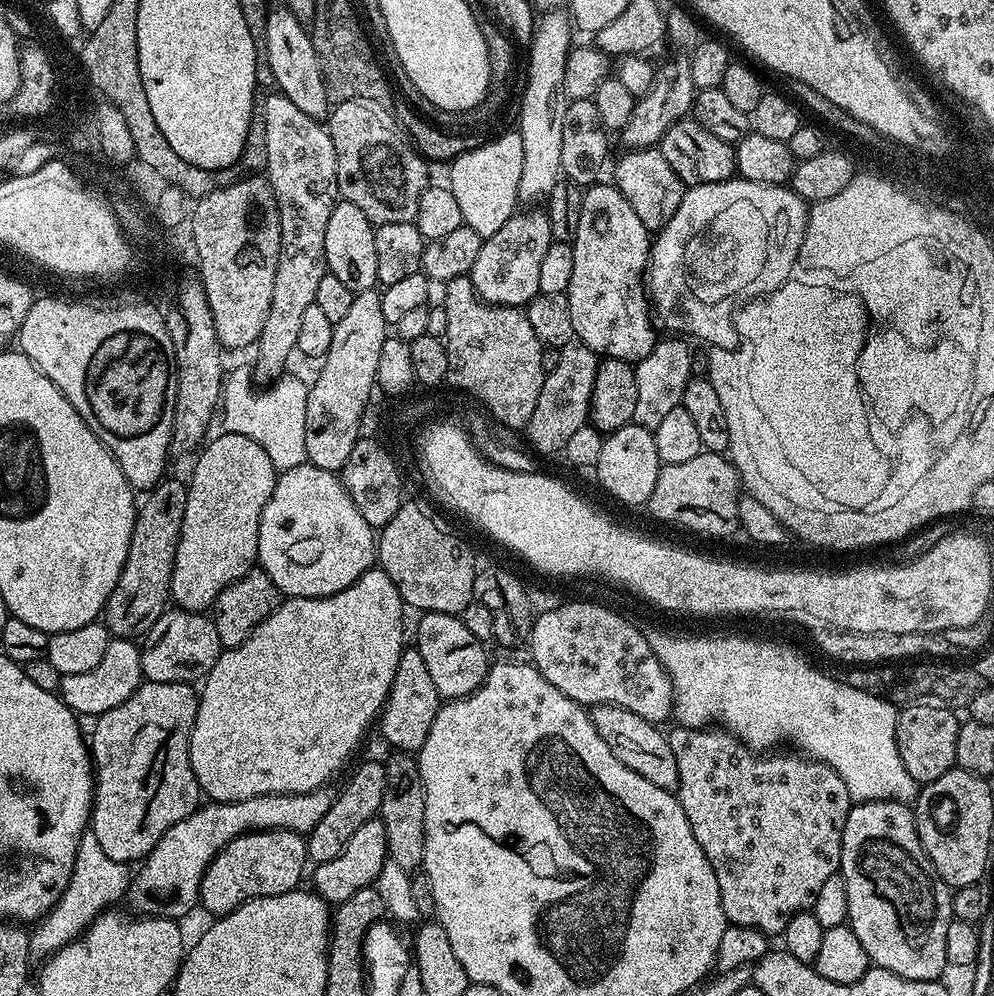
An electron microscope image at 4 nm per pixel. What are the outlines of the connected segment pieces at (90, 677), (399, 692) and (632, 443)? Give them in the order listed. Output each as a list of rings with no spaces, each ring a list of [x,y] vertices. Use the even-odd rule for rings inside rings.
[[[109,639],[106,655],[98,666],[94,666],[94,670],[60,677],[60,699],[80,718],[95,718],[106,710],[114,710],[114,706],[122,706],[122,702],[126,702],[126,698],[130,698],[144,680],[140,649],[141,645],[136,640]]]
[[[414,646],[405,647],[404,653],[398,658],[398,670],[394,670],[394,682],[388,691],[388,701],[378,717],[378,728],[380,724],[380,732],[384,735],[385,742],[389,744],[389,749],[411,754],[419,753],[421,746],[426,742],[426,734],[430,734],[430,726],[438,714],[441,703],[442,698],[438,690],[434,690],[434,681],[426,671],[426,662],[422,654]]]
[[[630,423],[604,436],[602,454],[598,454],[594,475],[614,499],[621,500],[624,504],[647,505],[654,490],[654,482],[658,482],[661,462],[652,434],[653,429]]]

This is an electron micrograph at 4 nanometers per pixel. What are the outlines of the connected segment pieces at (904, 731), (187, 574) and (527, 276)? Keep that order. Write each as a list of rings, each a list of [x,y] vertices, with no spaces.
[[[910,704],[899,709],[896,718],[896,741],[902,766],[917,785],[923,786],[942,778],[956,767],[956,747],[961,721],[951,708],[939,708],[933,704]]]
[[[226,431],[219,435],[213,435],[199,449],[192,480],[187,481],[188,497],[174,554],[170,593],[171,603],[187,612],[211,609],[226,586],[257,567],[258,526],[278,475],[270,456],[254,438]]]
[[[518,210],[506,222],[506,226],[499,228],[495,234],[483,237],[483,244],[470,271],[470,279],[474,290],[480,295],[481,300],[488,304],[501,304],[504,308],[520,308],[527,306],[540,291],[538,277],[542,258],[546,254],[548,245],[553,243],[550,222],[547,211],[524,212]]]

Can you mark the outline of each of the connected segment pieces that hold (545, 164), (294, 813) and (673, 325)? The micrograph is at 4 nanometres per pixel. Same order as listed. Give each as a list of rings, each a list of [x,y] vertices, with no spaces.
[[[560,10],[547,11],[537,23],[528,46],[528,70],[520,104],[516,131],[522,138],[522,178],[519,179],[519,201],[543,201],[561,177],[563,115],[570,103],[565,92],[565,66],[571,52],[572,24]]]
[[[327,787],[317,788],[314,792],[303,792],[302,794],[266,794],[256,798],[244,799],[238,803],[218,803],[209,801],[203,803],[181,822],[170,826],[169,830],[159,839],[157,846],[145,857],[141,863],[142,867],[138,874],[133,875],[129,881],[127,904],[136,912],[135,915],[147,918],[150,916],[162,917],[164,919],[180,920],[192,908],[195,909],[200,895],[200,884],[208,869],[210,862],[222,849],[225,848],[236,837],[242,833],[264,830],[290,830],[307,834],[322,822],[326,810],[330,810],[333,793]]]
[[[733,178],[722,182],[691,185],[685,191],[678,210],[674,210],[668,225],[655,233],[650,244],[646,269],[646,291],[650,297],[650,307],[655,319],[661,325],[664,323],[672,331],[669,333],[683,334],[688,338],[697,336],[698,339],[705,340],[706,343],[713,344],[716,348],[732,348],[735,344],[739,345],[741,338],[736,332],[733,318],[714,316],[712,320],[710,316],[706,316],[710,312],[708,304],[712,302],[716,304],[718,296],[722,296],[720,286],[730,284],[730,278],[734,278],[732,272],[742,270],[742,268],[752,268],[754,264],[766,264],[770,270],[768,274],[772,278],[780,278],[782,282],[782,276],[774,276],[774,272],[778,274],[778,266],[774,270],[770,262],[772,258],[770,252],[774,252],[774,244],[780,244],[774,240],[786,240],[788,238],[786,230],[800,228],[805,232],[809,211],[809,205],[805,200],[797,192],[793,192],[791,187],[783,184],[763,184]]]

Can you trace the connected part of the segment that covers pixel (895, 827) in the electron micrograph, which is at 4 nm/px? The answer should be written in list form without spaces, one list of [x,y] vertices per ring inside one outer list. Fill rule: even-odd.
[[[865,800],[853,803],[852,809],[848,811],[846,826],[842,830],[842,854],[840,855],[838,874],[844,879],[846,886],[846,902],[848,903],[846,923],[854,930],[854,934],[858,934],[858,942],[862,942],[862,950],[866,950],[869,961],[875,967],[890,970],[907,980],[940,980],[943,977],[944,968],[949,967],[946,958],[946,926],[950,926],[950,922],[954,919],[952,915],[952,892],[945,884],[944,879],[936,873],[935,866],[930,862],[930,858],[918,838],[913,809],[907,803],[898,800]]]

